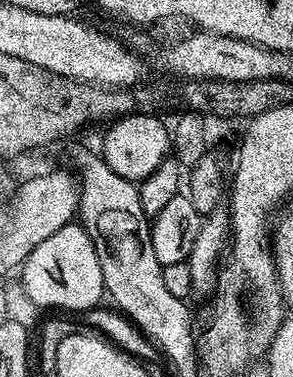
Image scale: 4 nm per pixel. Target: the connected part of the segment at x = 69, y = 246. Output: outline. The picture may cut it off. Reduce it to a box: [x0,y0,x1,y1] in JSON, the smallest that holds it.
[20,223,106,309]

